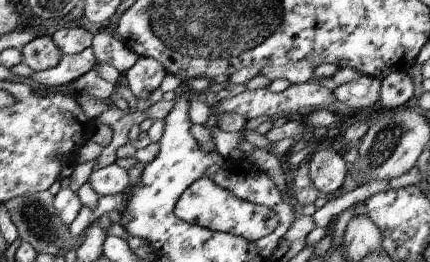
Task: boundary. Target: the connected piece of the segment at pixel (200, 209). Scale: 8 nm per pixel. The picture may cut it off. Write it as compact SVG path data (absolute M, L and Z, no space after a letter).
M205 174L189 183L188 188L178 198L174 214L188 224L238 235L247 240L261 239L263 236L271 234L278 224L277 214L271 208L237 198L229 190L216 185Z

